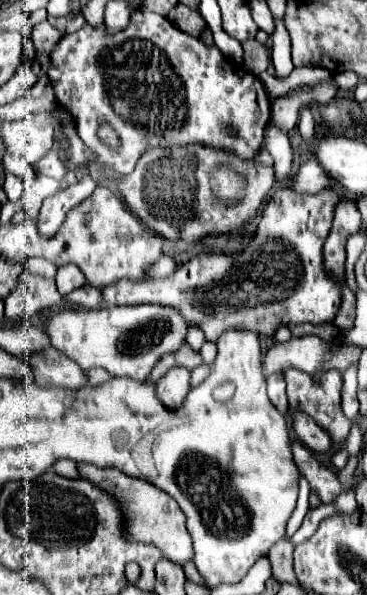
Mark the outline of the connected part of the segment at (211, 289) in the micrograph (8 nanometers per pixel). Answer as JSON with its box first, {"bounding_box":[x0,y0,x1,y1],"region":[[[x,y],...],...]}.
{"bounding_box":[103,189,341,343],"region":[[[277,189],[263,207],[261,221],[249,241],[239,253],[199,253],[185,261],[177,273],[151,279],[151,281],[129,281],[121,279],[103,289],[105,305],[137,305],[153,303],[179,311],[191,325],[203,329],[205,339],[217,343],[225,331],[253,331],[259,337],[275,337],[279,327],[291,327],[299,323],[333,323],[341,307],[341,285],[325,269],[323,243],[329,235],[333,221],[333,193],[329,189],[315,195],[299,195],[291,189]]]}

